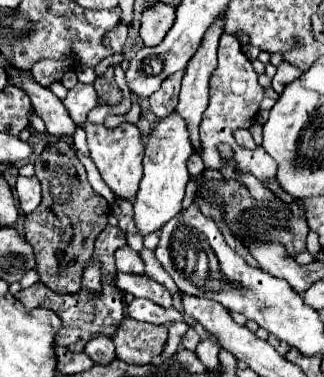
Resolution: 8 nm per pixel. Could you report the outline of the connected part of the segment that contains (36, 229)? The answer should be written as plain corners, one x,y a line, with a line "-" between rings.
60,140
56,144
50,144
44,148
44,152
40,152
34,160
36,166
36,178
42,184
42,202
40,206
26,216
24,220
24,238
26,242
34,248
34,256
36,256
36,272
40,276
40,282
44,286
48,286
52,292
58,294
76,294
80,290
80,282
82,282
82,270
86,266
86,262
92,258
94,252
94,240
96,236
102,232
102,228
108,224
108,216
110,216
110,206
106,204
106,200
96,194
92,190
92,186
86,180
86,170
82,166
82,162
76,156
76,148
74,144

